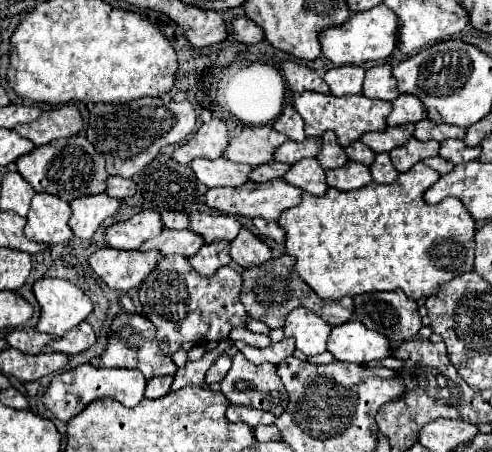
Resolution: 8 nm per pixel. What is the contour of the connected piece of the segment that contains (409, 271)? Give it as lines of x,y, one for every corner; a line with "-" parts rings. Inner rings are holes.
423,163
413,165
407,173
399,173
393,183
381,185
371,181
357,191
327,189
323,197
301,195
301,203
283,211
277,225
285,231
287,255
295,257
295,271
321,297
339,299
345,295
363,295
371,291
401,289
409,299
425,299
435,295
439,285
473,271
475,259
475,221
459,199
447,197
437,205
423,201
423,193
439,179
439,173

